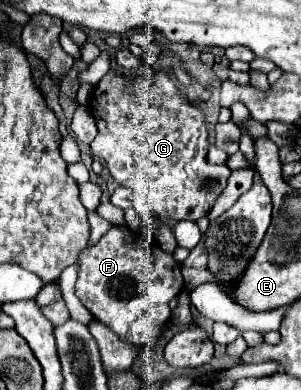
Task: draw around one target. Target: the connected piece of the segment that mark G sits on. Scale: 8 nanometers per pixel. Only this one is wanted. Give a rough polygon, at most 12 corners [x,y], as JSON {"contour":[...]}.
{"contour":[[109,72],[91,154],[173,228],[207,216],[227,166],[167,72]]}

